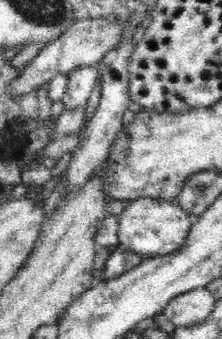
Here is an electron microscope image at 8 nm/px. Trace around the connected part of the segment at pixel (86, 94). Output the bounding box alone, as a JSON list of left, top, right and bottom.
[63,65,98,111]

